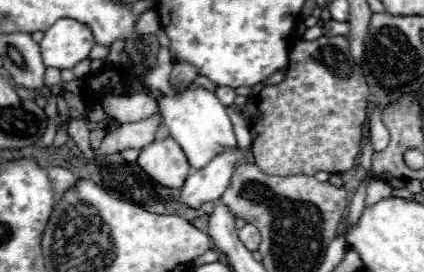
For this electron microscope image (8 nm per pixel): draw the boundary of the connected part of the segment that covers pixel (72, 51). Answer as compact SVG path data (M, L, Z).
M71 18L57 20L41 40L41 56L45 66L53 68L73 68L85 60L93 48L91 30Z

